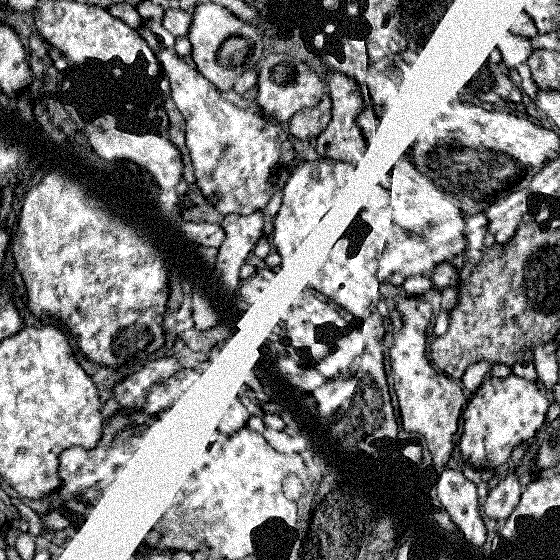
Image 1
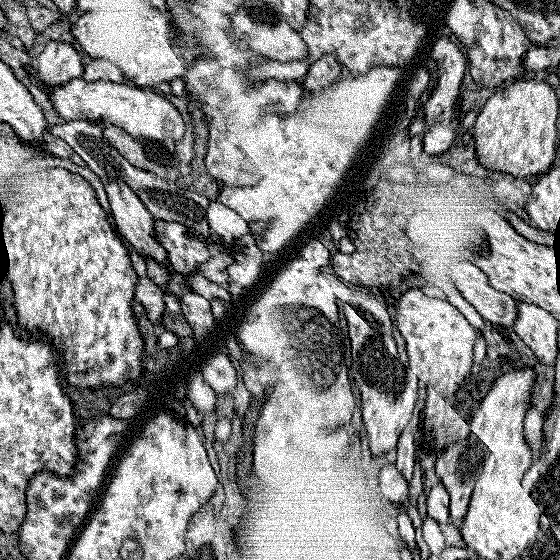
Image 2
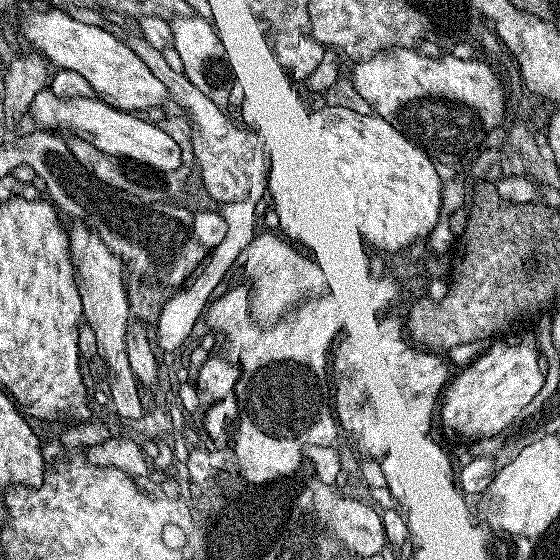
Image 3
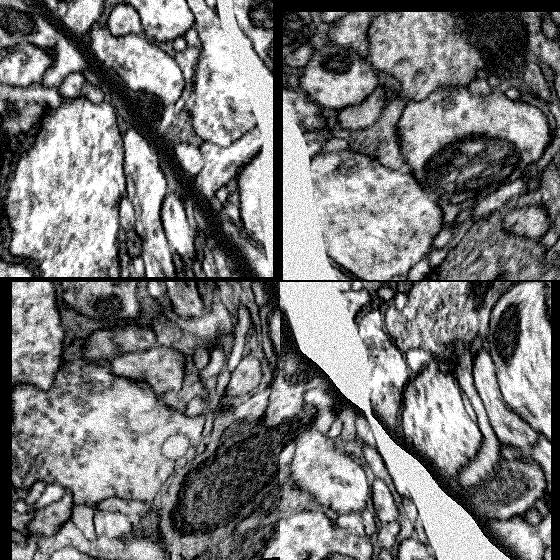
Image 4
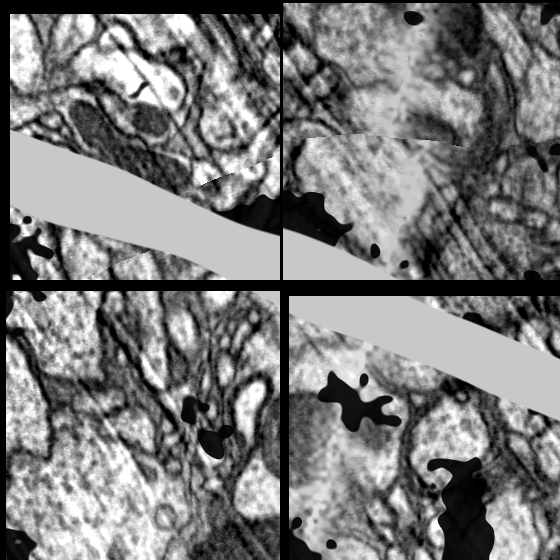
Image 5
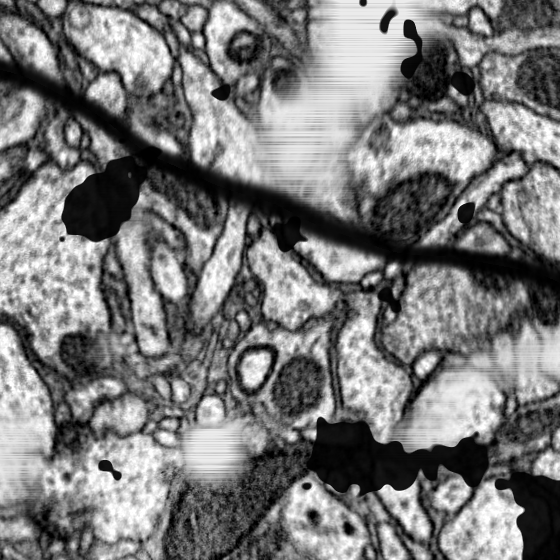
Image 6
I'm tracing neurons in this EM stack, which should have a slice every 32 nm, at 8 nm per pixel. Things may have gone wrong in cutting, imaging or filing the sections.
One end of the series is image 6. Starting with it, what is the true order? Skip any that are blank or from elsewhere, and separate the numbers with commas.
6, 1, 4, 3, 5, 2

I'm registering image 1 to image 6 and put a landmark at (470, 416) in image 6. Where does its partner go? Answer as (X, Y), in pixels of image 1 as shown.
(516, 422)

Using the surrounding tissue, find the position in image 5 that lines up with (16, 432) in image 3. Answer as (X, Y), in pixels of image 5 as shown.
(29, 392)

